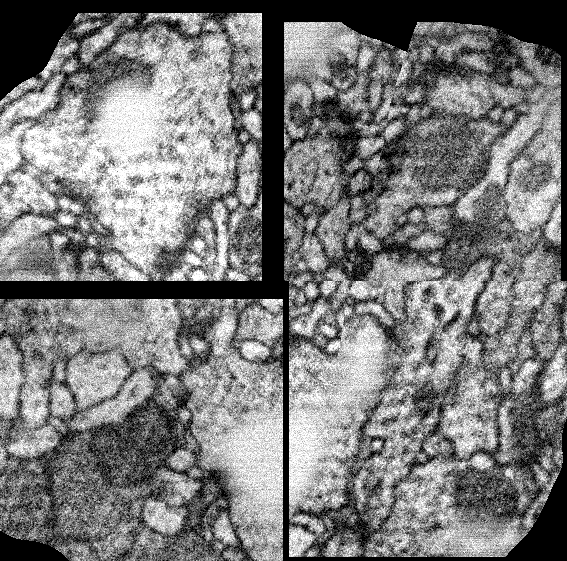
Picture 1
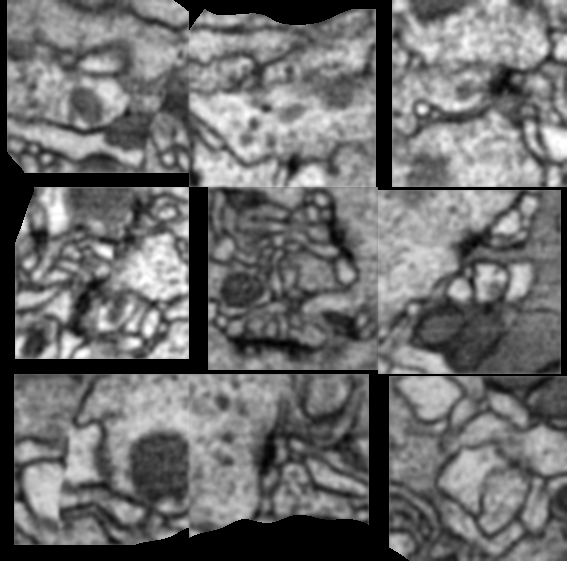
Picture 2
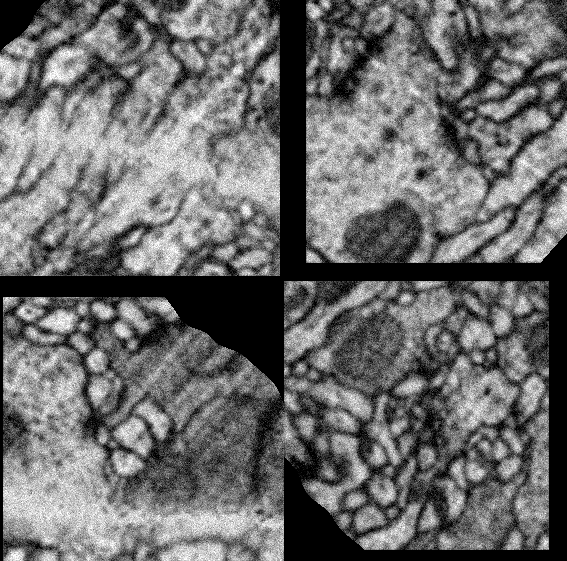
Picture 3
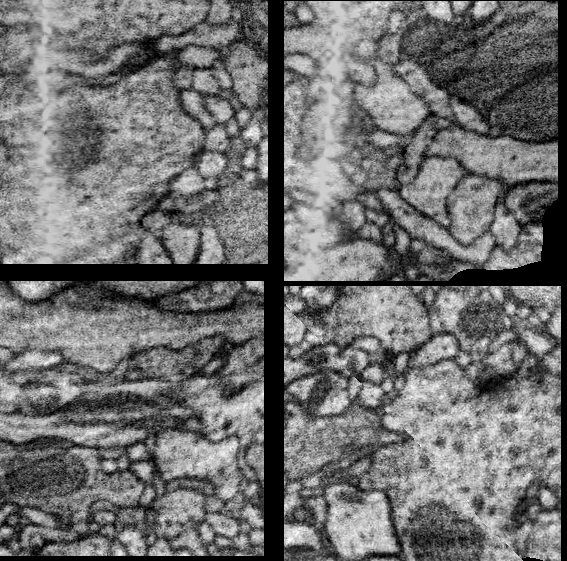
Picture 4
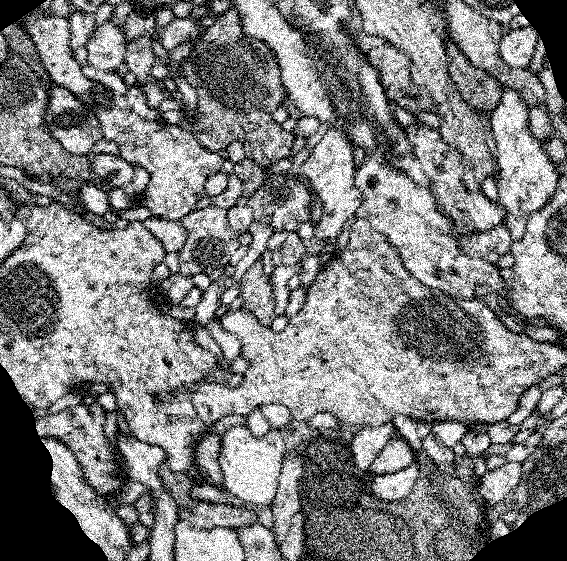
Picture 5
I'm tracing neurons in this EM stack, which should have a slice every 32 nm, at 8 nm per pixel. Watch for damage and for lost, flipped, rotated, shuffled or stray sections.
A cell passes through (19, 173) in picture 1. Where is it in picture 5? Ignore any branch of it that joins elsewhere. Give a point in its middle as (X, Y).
(80, 429)

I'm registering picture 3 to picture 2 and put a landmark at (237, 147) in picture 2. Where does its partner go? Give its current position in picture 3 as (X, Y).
(151, 219)

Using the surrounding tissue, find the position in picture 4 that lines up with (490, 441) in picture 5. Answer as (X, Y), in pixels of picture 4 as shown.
(222, 155)

